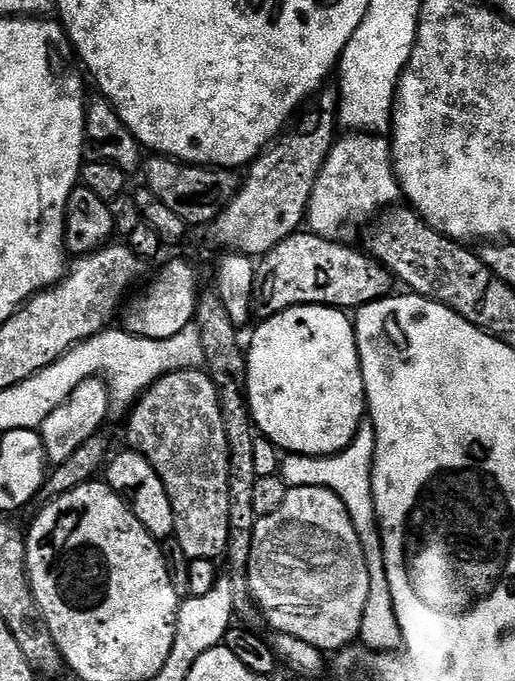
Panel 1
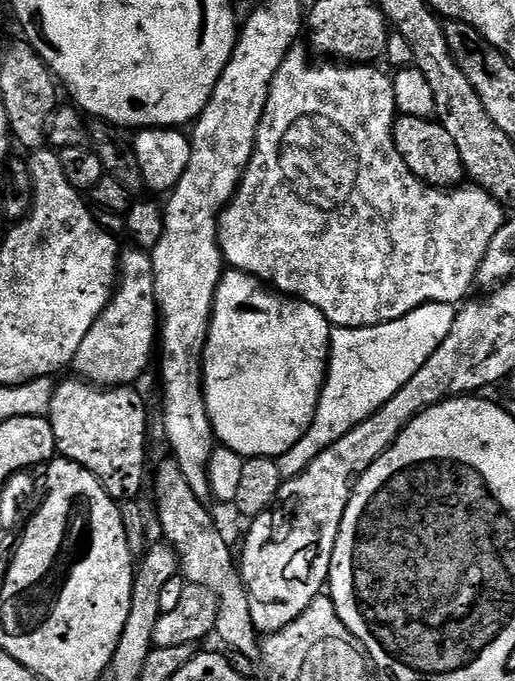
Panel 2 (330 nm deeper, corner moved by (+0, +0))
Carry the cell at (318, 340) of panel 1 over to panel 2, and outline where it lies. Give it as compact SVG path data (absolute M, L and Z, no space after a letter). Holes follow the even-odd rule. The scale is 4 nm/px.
M234 270L225 275L218 293L218 304L221 309L224 307L228 311L228 337L224 340L224 348L236 357L232 360L228 397L225 400L213 399L210 404L215 439L223 447L234 450L245 458L285 456L296 445L298 430L311 421L320 405L322 377L329 371L328 347L332 344L333 325L324 312L318 310L318 306L281 294L246 272Z

